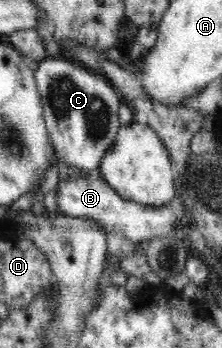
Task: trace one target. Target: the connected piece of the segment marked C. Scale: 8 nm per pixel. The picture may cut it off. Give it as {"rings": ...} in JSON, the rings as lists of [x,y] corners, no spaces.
{"rings":[[[48,55],[39,61],[35,81],[57,162],[65,162],[89,174],[97,173],[102,157],[114,146],[121,127],[117,90],[104,75],[59,55]]]}

